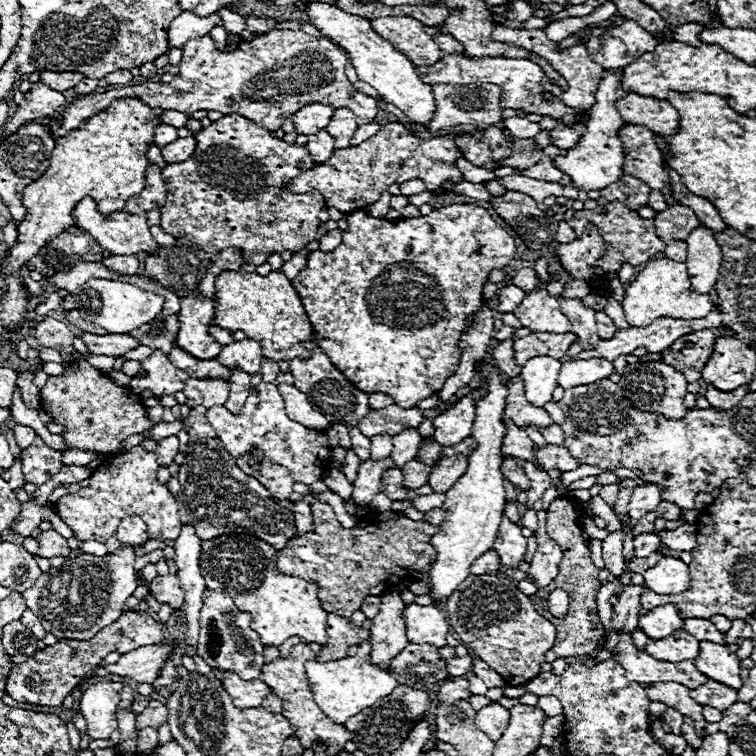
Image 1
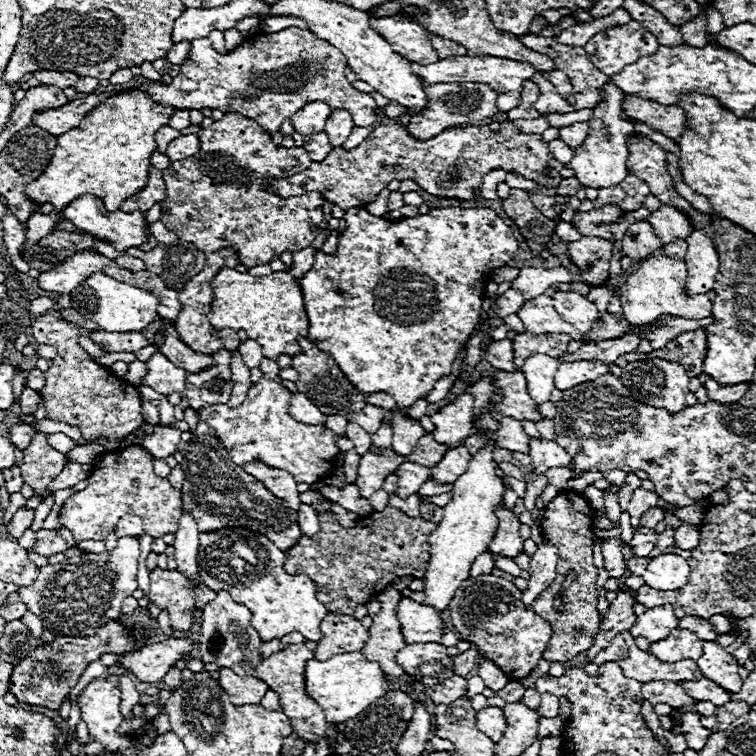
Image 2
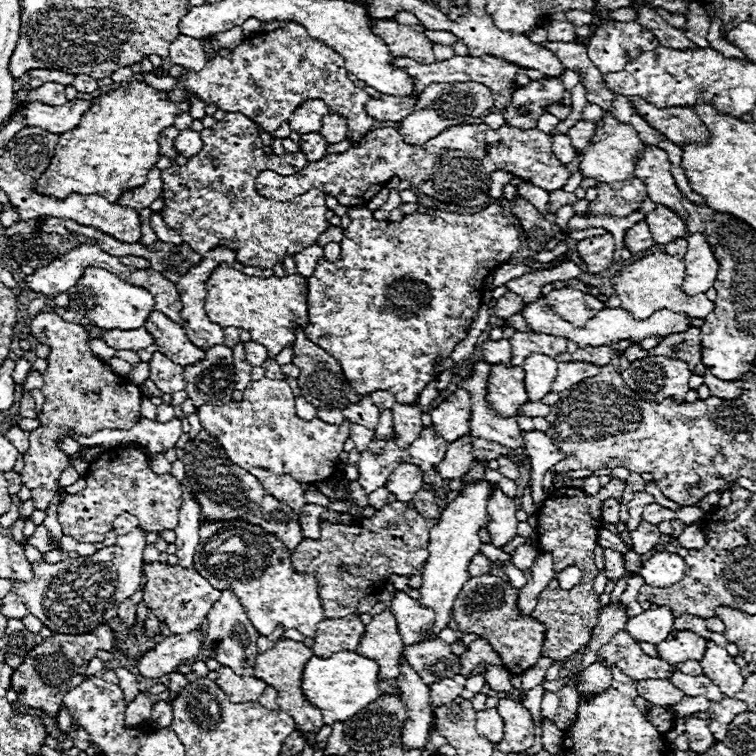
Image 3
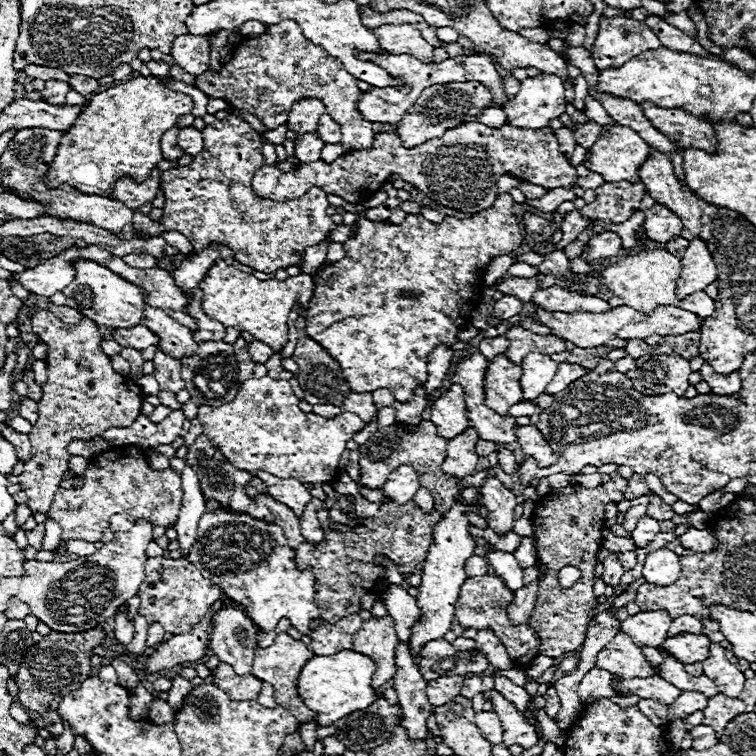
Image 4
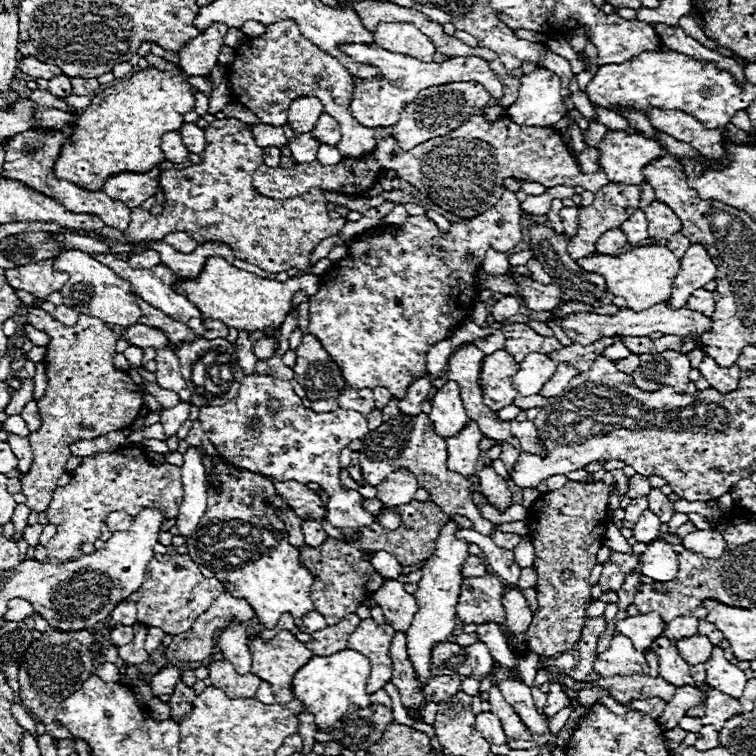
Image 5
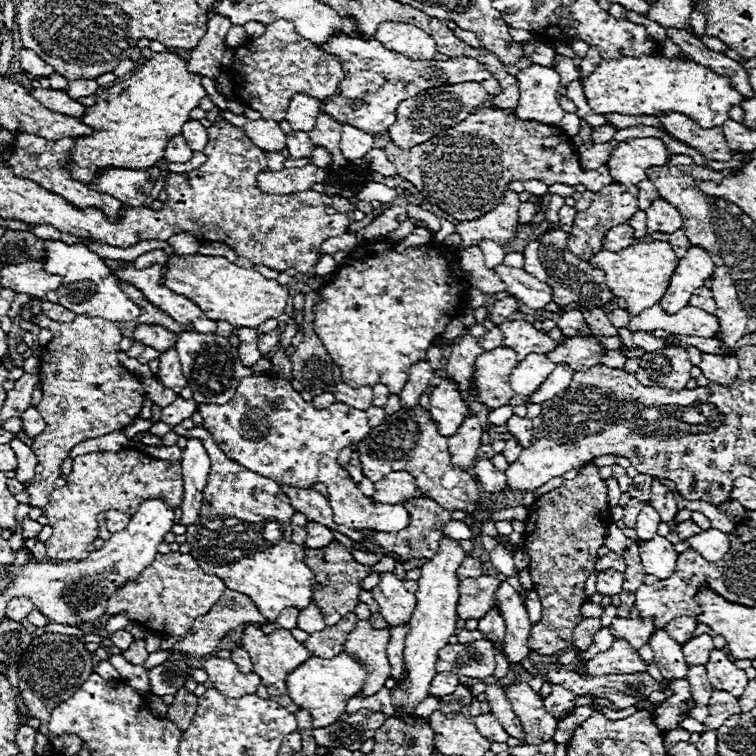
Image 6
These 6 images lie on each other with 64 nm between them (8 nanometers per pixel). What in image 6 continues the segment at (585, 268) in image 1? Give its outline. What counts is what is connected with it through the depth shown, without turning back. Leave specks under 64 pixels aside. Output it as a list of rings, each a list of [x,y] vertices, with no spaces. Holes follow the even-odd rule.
[[[620,224],[620,226],[614,226],[602,240],[602,250],[608,250],[608,252],[618,252],[626,246],[630,246],[634,242],[634,236],[632,236],[632,228],[628,224]]]

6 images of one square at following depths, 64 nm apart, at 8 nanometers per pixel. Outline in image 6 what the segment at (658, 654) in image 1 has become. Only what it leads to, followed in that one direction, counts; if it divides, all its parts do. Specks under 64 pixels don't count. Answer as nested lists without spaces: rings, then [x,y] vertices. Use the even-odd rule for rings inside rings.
[[[702,634],[702,636],[696,636],[696,638],[690,638],[688,642],[682,644],[682,652],[684,652],[684,658],[690,666],[696,666],[696,664],[706,664],[708,658],[710,658],[710,652],[714,650],[714,642],[708,634]]]

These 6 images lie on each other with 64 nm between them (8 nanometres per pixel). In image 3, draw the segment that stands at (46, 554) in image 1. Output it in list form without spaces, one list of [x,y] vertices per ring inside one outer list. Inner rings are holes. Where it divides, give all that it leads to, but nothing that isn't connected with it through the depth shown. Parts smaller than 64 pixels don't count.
[[[40,524],[38,528],[36,528],[36,532],[34,532],[34,536],[28,540],[28,544],[32,544],[38,552],[42,552],[42,554],[46,554],[46,552],[50,552],[50,550],[60,550],[60,544],[56,544],[54,540],[52,540],[52,536],[50,536],[50,532],[44,528],[44,524]]]

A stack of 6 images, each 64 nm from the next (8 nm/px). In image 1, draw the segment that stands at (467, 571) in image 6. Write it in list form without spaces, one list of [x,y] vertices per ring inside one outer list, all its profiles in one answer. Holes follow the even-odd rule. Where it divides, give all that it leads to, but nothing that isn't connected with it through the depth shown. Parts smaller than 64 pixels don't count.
[[[486,550],[486,554],[482,554],[472,566],[470,572],[472,574],[494,574],[500,568],[500,558],[494,550]]]

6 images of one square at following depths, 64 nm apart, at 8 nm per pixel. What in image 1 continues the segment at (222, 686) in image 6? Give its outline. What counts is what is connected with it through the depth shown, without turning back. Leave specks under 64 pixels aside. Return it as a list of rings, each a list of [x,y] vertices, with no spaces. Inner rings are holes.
[[[224,672],[222,686],[238,708],[260,708],[262,700],[272,692],[262,680],[242,680],[234,672]]]

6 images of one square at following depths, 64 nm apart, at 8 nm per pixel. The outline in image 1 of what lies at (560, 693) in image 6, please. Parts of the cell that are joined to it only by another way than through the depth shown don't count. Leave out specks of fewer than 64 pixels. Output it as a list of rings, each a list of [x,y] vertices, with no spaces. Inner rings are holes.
[[[540,696],[536,706],[542,708],[546,712],[546,716],[558,716],[558,714],[562,714],[562,704],[554,696]]]

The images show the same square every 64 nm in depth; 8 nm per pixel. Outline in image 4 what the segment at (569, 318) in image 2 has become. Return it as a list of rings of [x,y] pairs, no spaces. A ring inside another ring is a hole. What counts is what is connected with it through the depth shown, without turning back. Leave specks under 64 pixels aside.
[[[552,286],[546,290],[540,288],[534,294],[534,304],[550,312],[566,312],[566,314],[572,314],[572,312],[598,314],[602,310],[610,310],[610,304],[600,300],[598,296],[582,296],[578,292],[568,292],[566,288],[560,288],[560,286]]]

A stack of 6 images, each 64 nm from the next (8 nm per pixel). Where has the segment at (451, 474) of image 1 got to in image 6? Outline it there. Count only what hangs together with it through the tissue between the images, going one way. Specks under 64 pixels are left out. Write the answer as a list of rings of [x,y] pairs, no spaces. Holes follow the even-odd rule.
[[[474,414],[466,416],[466,422],[460,426],[458,434],[454,438],[448,438],[448,446],[450,446],[450,456],[452,456],[452,464],[462,468],[462,470],[470,470],[478,458],[478,448],[482,442],[482,426],[478,422],[478,418],[474,418]]]

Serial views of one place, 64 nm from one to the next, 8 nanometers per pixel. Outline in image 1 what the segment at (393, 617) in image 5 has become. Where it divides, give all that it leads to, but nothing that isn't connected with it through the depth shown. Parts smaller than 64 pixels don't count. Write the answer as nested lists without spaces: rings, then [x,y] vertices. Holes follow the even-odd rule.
[[[406,604],[404,610],[406,634],[414,644],[432,644],[436,648],[446,646],[446,636],[450,632],[450,624],[446,614],[436,606],[418,606]]]

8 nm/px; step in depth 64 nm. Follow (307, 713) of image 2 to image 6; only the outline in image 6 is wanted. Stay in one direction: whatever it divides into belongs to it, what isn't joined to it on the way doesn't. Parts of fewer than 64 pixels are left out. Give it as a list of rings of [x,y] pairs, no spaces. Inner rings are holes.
[[[248,626],[248,628],[244,630],[244,634],[242,634],[242,646],[248,650],[248,654],[250,654],[252,662],[254,662],[254,670],[252,670],[252,672],[260,676],[262,684],[278,690],[278,692],[270,692],[272,698],[274,698],[276,702],[280,702],[282,706],[286,706],[286,710],[290,710],[292,714],[298,712],[300,708],[292,702],[292,698],[290,698],[288,692],[286,692],[286,678],[288,678],[288,674],[290,674],[292,670],[296,670],[296,668],[298,668],[302,662],[306,662],[312,654],[290,634],[290,630],[282,630],[282,628],[280,628],[280,630],[274,630],[272,634],[266,636],[260,628]]]

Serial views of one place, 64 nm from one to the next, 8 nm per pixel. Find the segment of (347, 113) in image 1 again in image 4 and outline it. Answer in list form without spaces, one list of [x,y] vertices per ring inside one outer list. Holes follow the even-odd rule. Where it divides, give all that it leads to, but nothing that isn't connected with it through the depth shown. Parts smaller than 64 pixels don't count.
[[[324,114],[324,116],[320,118],[316,134],[318,134],[326,144],[336,144],[336,142],[340,142],[340,138],[342,138],[340,124],[334,122],[334,118],[330,118],[328,114]]]

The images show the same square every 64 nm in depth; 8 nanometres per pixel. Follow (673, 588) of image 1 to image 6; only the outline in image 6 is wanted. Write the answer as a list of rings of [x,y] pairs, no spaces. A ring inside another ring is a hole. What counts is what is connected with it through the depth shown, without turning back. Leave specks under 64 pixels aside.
[[[658,534],[650,542],[642,542],[640,546],[640,560],[642,560],[644,572],[656,576],[658,580],[666,580],[674,574],[676,558],[678,558],[678,552],[674,550],[674,544]]]

